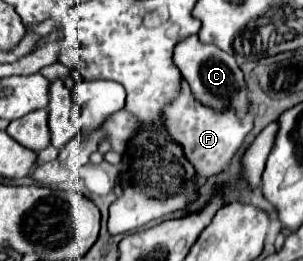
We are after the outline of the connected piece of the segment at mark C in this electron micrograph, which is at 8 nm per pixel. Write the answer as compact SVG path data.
M189 36L175 46L173 60L175 60L177 68L181 70L185 82L191 86L193 96L201 104L205 104L207 108L213 108L215 112L233 110L237 114L237 118L243 118L249 112L249 106L251 106L249 88L245 82L245 74L241 72L241 68L233 60L233 56L229 56L227 52L223 52L221 48L217 48L213 44L201 44L197 36Z

